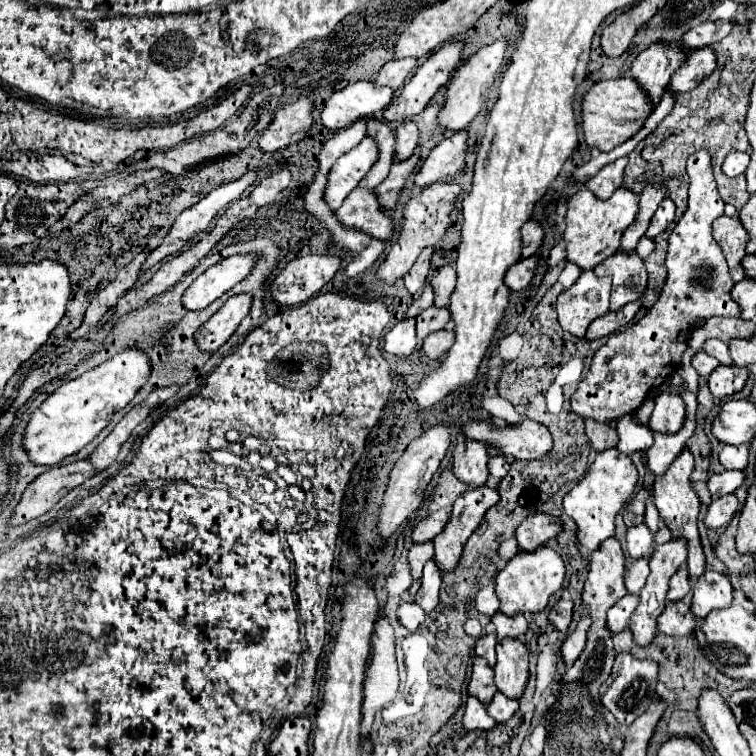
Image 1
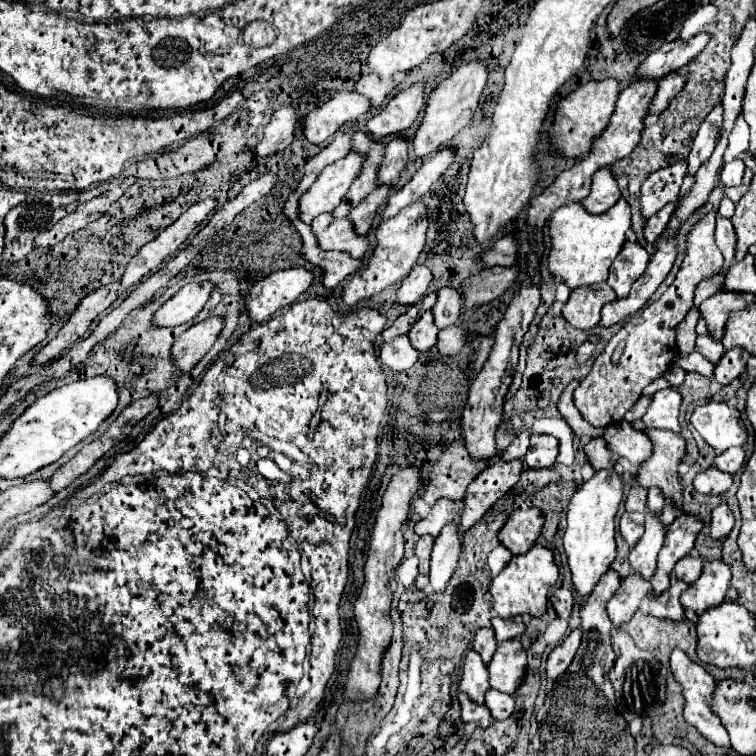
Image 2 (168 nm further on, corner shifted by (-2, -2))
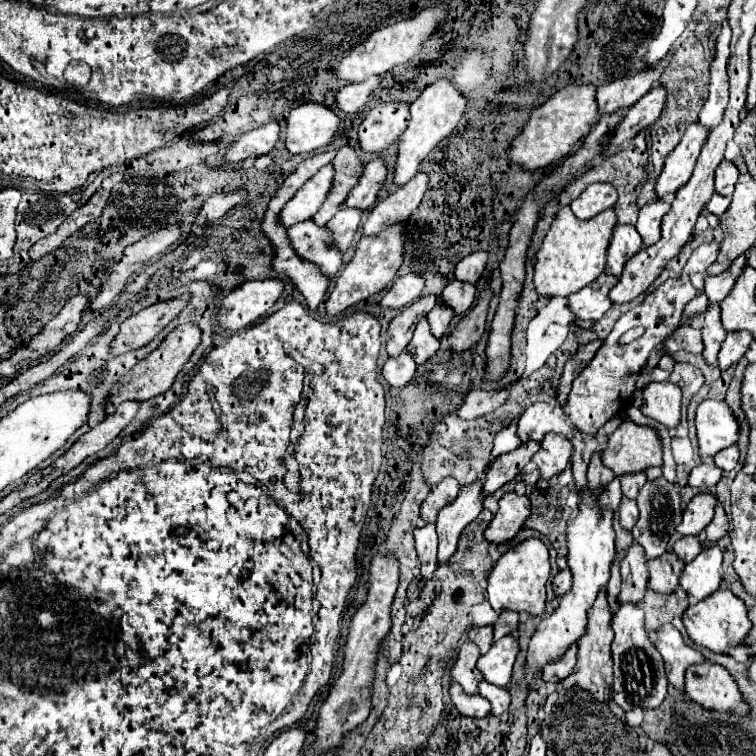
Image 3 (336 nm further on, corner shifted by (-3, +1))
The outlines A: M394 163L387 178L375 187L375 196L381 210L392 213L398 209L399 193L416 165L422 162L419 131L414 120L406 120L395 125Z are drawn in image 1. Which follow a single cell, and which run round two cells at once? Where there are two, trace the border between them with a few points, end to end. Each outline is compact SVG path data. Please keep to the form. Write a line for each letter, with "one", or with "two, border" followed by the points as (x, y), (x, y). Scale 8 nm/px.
A: two, border (418, 145), (413, 153), (404, 160), (394, 160)

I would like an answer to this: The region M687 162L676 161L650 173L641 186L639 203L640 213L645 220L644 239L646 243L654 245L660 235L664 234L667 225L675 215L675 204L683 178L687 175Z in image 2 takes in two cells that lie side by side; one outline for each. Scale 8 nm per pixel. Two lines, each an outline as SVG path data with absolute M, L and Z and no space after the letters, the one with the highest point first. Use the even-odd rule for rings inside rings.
M676 161L665 167L650 173L641 186L639 203L640 213L647 220L669 202L675 202L679 196L679 190L683 178L687 175L687 162Z
M669 202L657 211L655 215L652 215L650 219L645 220L644 225L644 239L646 243L654 245L656 240L660 239L660 235L664 234L667 225L675 215L677 206L675 202Z

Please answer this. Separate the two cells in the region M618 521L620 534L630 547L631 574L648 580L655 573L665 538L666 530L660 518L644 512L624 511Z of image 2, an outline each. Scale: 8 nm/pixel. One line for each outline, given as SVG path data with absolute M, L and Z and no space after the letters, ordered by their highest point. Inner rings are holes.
M624 511L618 521L621 536L623 536L630 548L634 547L644 533L645 513Z
M645 513L643 536L640 536L635 546L630 548L630 555L628 555L631 574L640 575L645 580L651 578L655 573L658 556L663 548L665 532L659 517Z

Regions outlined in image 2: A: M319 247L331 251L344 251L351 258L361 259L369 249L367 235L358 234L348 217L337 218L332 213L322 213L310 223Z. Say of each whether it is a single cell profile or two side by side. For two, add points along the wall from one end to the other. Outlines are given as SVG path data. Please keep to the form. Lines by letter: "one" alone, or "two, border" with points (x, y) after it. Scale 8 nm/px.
A: one

